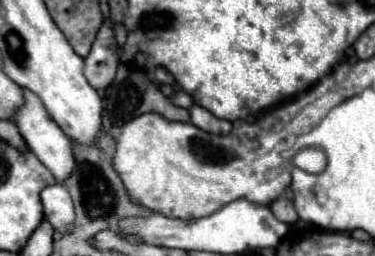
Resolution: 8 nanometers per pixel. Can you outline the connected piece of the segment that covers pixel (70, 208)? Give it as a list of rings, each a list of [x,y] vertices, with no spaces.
[[[50,185],[42,191],[44,217],[52,223],[52,227],[60,233],[68,231],[74,223],[74,205],[70,193],[62,185]]]

